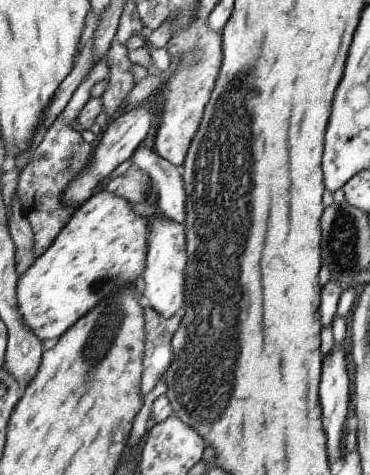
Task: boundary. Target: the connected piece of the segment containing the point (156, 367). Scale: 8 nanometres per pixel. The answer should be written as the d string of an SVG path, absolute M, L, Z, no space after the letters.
M144 303L144 315L147 321L147 336L143 361L143 380L141 394L151 400L157 383L164 378L173 360L172 338L176 334L184 316L184 308L171 318L161 316Z

